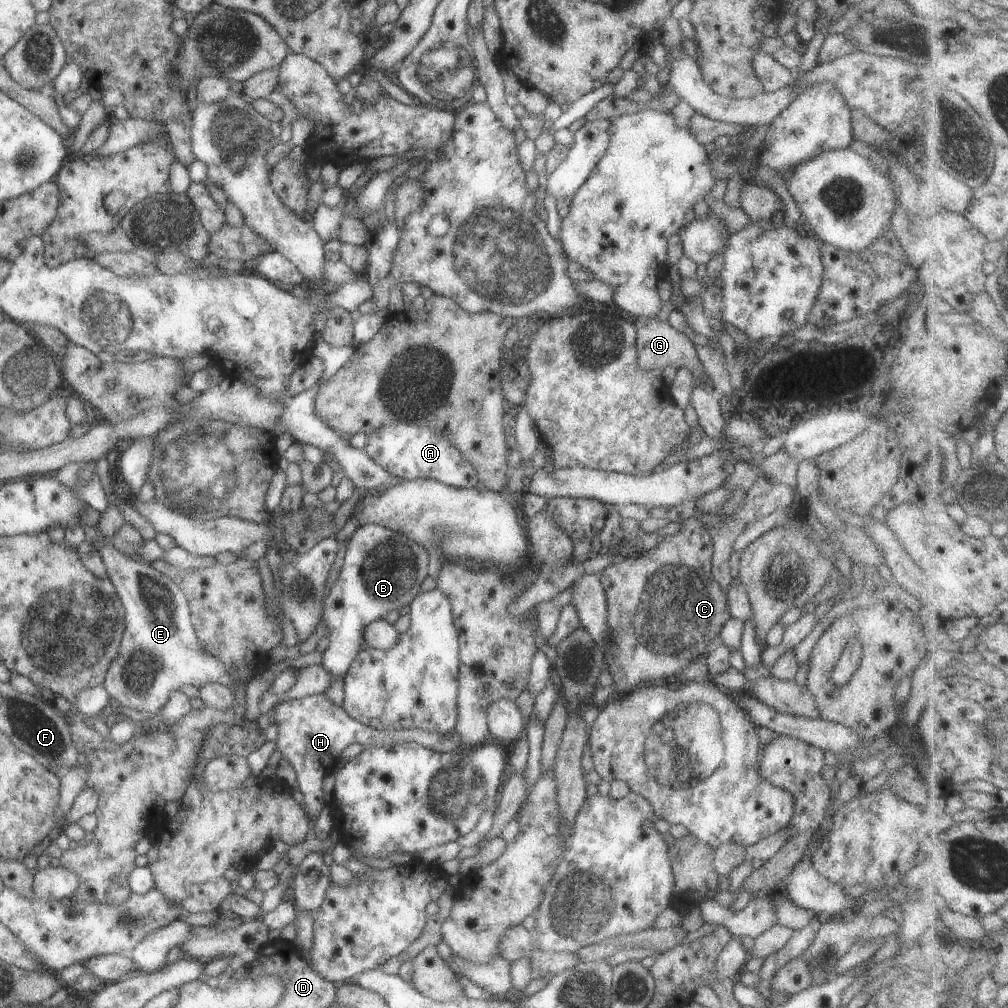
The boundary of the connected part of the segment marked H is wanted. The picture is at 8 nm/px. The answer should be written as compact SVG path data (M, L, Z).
M322 693L299 699L283 700L270 711L270 717L277 726L275 749L281 752L281 758L287 760L287 764L293 768L293 772L296 774L296 787L302 794L302 809L307 816L307 824L309 824L305 838L307 840L314 838L315 822L323 808L321 779L327 766L331 766L334 759L338 758L349 744L360 744L362 747L383 747L399 746L415 740L421 746L430 747L432 744L440 742L441 736L443 736L439 732L423 732L423 730L409 730L409 728L405 728L405 730L377 730L371 726L363 726L361 722L347 716L342 708L331 704Z

